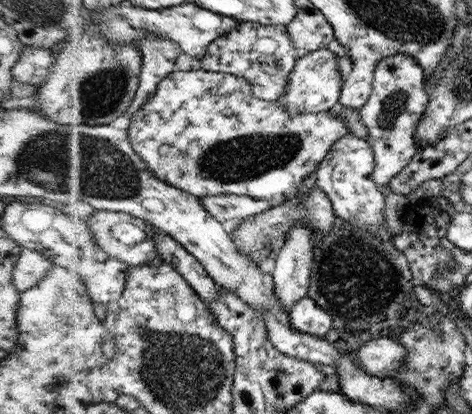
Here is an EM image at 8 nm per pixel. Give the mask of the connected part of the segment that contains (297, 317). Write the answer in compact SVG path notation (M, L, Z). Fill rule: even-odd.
M310 296L299 301L290 314L294 327L301 332L322 338L332 329L332 315Z

